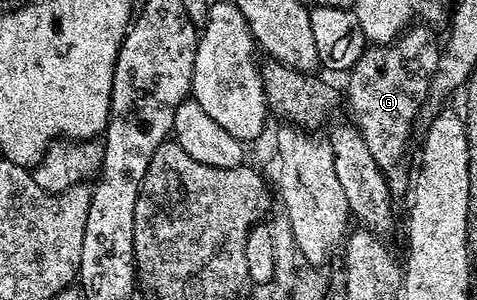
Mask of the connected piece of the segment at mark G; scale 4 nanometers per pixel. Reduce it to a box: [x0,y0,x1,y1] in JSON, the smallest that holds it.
[343,24,442,196]

